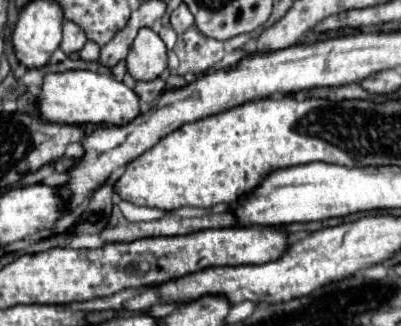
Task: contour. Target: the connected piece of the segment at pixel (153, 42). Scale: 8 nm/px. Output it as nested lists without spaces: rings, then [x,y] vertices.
[[[141,28],[125,62],[135,80],[155,80],[167,68],[165,42],[151,28]]]

